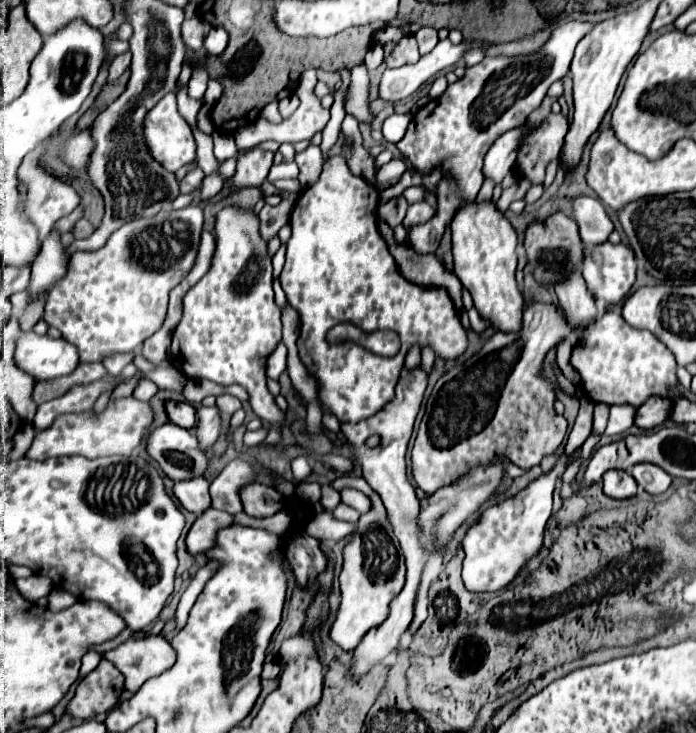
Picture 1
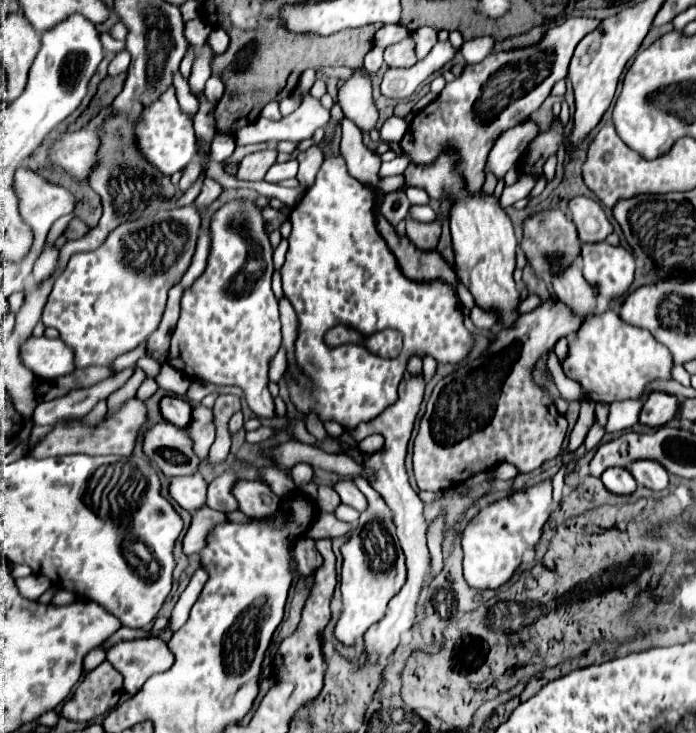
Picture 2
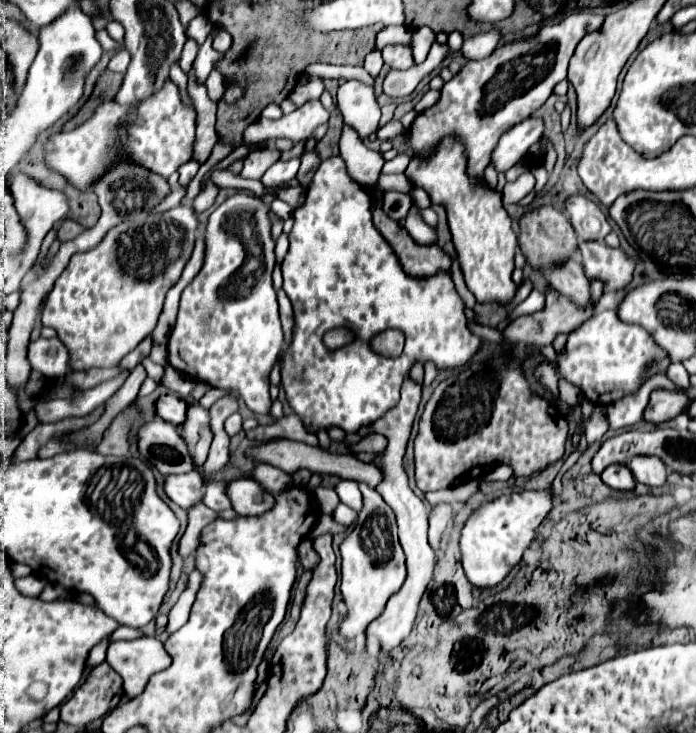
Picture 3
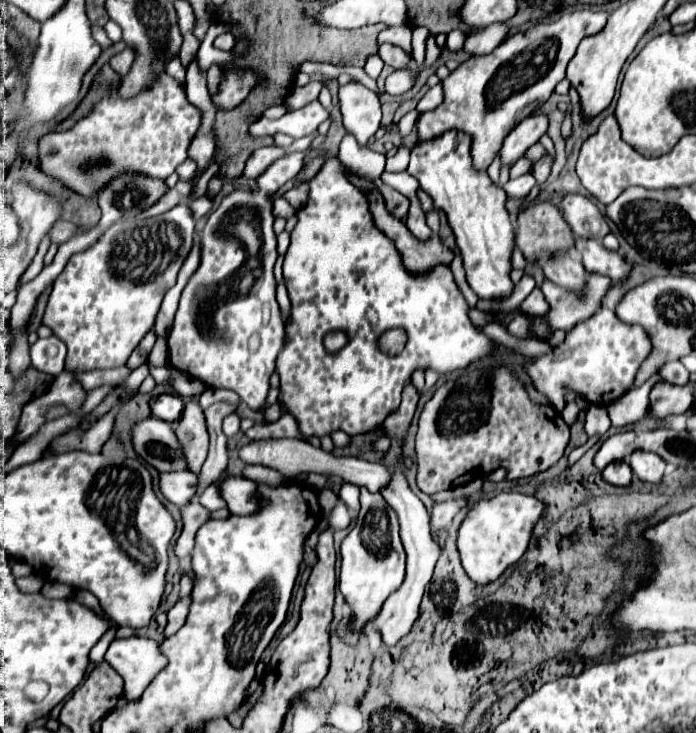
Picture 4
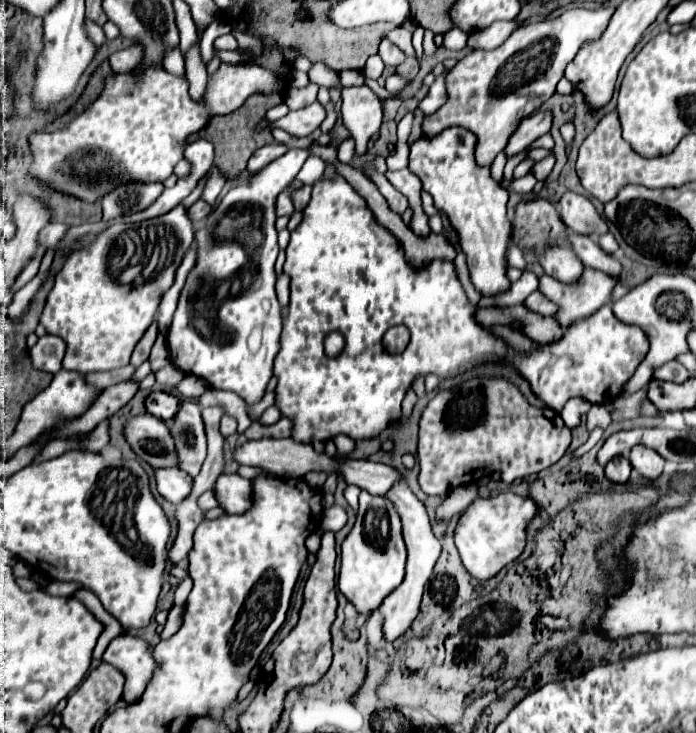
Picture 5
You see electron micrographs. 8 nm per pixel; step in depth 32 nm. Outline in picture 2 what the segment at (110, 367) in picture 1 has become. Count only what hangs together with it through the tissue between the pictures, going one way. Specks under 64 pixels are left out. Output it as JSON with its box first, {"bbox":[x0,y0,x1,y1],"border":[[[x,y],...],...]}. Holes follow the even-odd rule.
{"bbox":[112,342,146,372],"border":[[[146,342],[140,344],[140,348],[136,348],[136,350],[124,354],[124,356],[120,356],[120,360],[116,360],[116,364],[112,364],[112,370],[120,372],[120,370],[124,370],[124,368],[136,366],[136,360],[142,358],[142,356],[146,356]]]}

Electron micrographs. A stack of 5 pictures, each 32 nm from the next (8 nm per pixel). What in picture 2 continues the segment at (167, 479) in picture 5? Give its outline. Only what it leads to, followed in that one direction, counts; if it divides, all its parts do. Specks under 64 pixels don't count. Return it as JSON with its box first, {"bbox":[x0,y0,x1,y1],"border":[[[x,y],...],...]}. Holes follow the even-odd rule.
{"bbox":[168,474,206,512],"border":[[[200,474],[192,476],[174,476],[168,478],[168,494],[172,500],[176,500],[184,510],[192,512],[192,508],[200,508],[204,504],[204,492],[206,492],[206,482]]]}

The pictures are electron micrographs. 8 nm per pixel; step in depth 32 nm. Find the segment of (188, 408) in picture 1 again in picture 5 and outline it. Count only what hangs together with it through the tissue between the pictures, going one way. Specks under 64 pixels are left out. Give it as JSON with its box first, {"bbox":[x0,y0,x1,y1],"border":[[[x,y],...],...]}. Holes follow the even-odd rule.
{"bbox":[146,392,178,420],"border":[[[152,392],[146,396],[146,412],[150,412],[152,416],[160,418],[160,420],[172,420],[172,416],[176,414],[178,408],[178,398],[168,394],[168,392]]]}

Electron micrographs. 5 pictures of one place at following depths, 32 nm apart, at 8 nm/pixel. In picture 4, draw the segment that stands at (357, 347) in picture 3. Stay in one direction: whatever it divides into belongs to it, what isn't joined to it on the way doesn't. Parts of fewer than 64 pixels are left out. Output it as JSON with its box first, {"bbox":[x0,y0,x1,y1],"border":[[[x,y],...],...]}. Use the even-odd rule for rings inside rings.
{"bbox":[276,158,494,440],"border":[[[328,158],[320,174],[310,182],[308,204],[298,210],[298,224],[290,234],[290,246],[284,258],[284,278],[292,308],[284,326],[284,348],[276,358],[276,372],[280,376],[280,402],[286,412],[296,418],[298,432],[304,440],[310,436],[322,438],[336,430],[348,436],[372,434],[398,410],[402,390],[416,370],[450,374],[494,350],[494,342],[468,318],[470,306],[450,266],[438,264],[424,274],[408,272],[394,242],[376,228],[368,200],[344,176],[344,166],[338,158]],[[398,326],[408,332],[408,344],[402,354],[386,356],[378,348],[378,338],[388,328]],[[332,330],[348,334],[348,344],[338,354],[328,354],[322,344],[324,336]]]}

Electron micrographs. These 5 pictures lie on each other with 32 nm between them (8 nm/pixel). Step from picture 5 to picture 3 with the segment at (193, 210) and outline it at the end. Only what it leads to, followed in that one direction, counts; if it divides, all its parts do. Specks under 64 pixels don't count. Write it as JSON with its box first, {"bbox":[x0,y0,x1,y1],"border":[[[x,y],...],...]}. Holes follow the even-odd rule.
{"bbox":[192,180,218,216],"border":[[[208,180],[206,188],[204,188],[204,190],[194,198],[194,202],[192,202],[192,208],[196,210],[196,214],[198,214],[198,216],[200,216],[202,212],[206,212],[206,210],[214,204],[216,194],[218,194],[218,186],[216,186],[212,180]]]}

